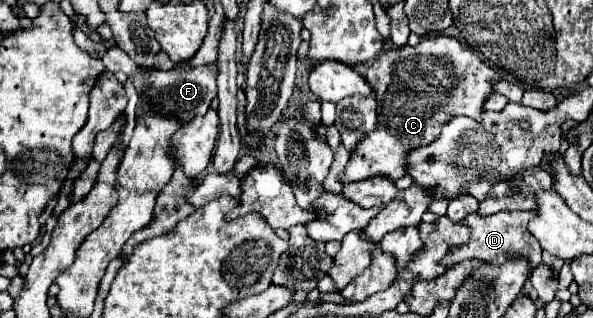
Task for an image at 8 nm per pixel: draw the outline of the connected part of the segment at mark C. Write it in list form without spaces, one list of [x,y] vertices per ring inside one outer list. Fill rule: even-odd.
[[[437,36],[437,38],[421,38],[417,46],[403,46],[403,48],[389,48],[383,50],[373,64],[369,66],[365,74],[367,82],[377,94],[377,106],[379,106],[379,124],[377,132],[371,132],[361,140],[361,146],[357,146],[355,154],[351,156],[343,182],[357,182],[365,180],[369,176],[389,176],[391,180],[399,180],[407,174],[407,156],[411,150],[421,148],[425,144],[431,144],[441,128],[455,116],[469,116],[477,122],[481,122],[483,104],[489,98],[489,94],[495,92],[493,82],[503,80],[499,72],[495,72],[491,66],[487,66],[479,56],[465,44],[461,44],[457,38],[451,36]]]

